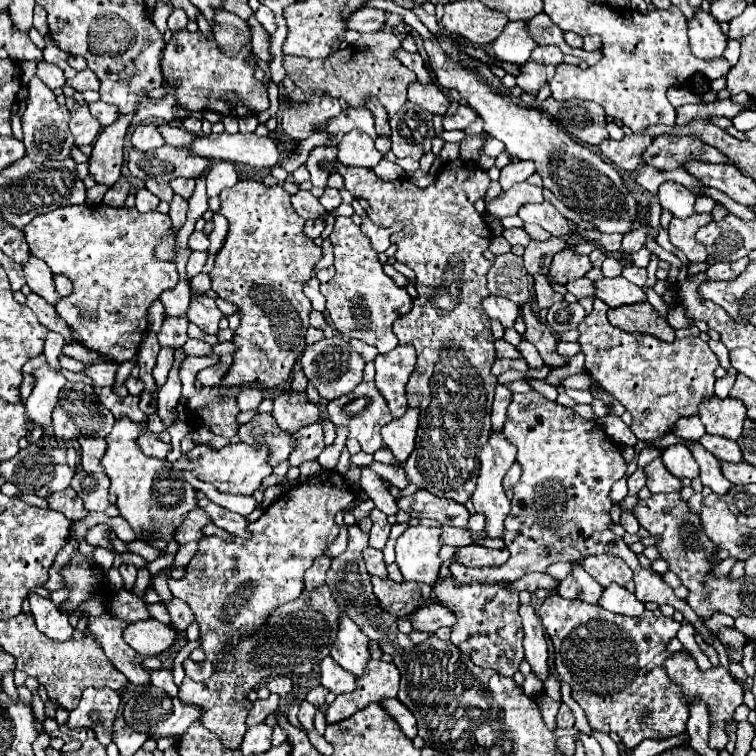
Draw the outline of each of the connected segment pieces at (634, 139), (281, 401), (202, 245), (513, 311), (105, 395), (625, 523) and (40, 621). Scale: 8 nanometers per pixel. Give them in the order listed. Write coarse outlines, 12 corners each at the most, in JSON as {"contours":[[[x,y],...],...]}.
{"contours":[[[648,135],[604,139],[600,151],[616,167],[632,171],[650,147]],[[306,393],[274,399],[272,415],[288,433],[320,419]],[[204,231],[190,235],[190,249],[206,251],[208,237]],[[490,295],[482,307],[490,319],[512,327],[518,305],[510,299]],[[94,387],[116,419],[144,423],[138,397],[118,397],[110,387]],[[624,513],[620,525],[626,533],[638,533],[640,525],[632,513]],[[28,595],[36,627],[54,641],[74,627],[50,599]]]}

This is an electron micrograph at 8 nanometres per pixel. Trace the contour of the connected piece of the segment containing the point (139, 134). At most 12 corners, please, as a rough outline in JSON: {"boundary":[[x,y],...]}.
{"boundary":[[154,123],[132,131],[132,147],[150,151],[164,145]]}

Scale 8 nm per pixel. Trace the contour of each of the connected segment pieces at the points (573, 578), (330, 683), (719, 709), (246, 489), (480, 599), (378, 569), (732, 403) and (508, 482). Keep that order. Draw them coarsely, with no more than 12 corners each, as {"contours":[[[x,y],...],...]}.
{"contours":[[[580,565],[560,581],[562,597],[598,605],[604,589]],[[330,657],[320,663],[322,687],[334,695],[352,693],[356,677]],[[682,649],[664,661],[688,705],[708,705],[710,749],[724,751],[742,685]],[[196,445],[172,463],[222,493],[252,495],[266,447]],[[438,581],[452,643],[512,677],[522,659],[518,595],[502,583]],[[366,547],[362,557],[370,575],[388,577],[382,551]],[[714,395],[700,403],[706,433],[736,441],[746,407]],[[512,465],[502,481],[504,489],[512,489],[520,479],[520,465]]]}

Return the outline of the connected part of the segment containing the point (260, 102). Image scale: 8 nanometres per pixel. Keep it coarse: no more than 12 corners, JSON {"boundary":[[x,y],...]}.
{"boundary":[[172,35],[162,73],[188,111],[258,115],[268,95],[214,39]]}

